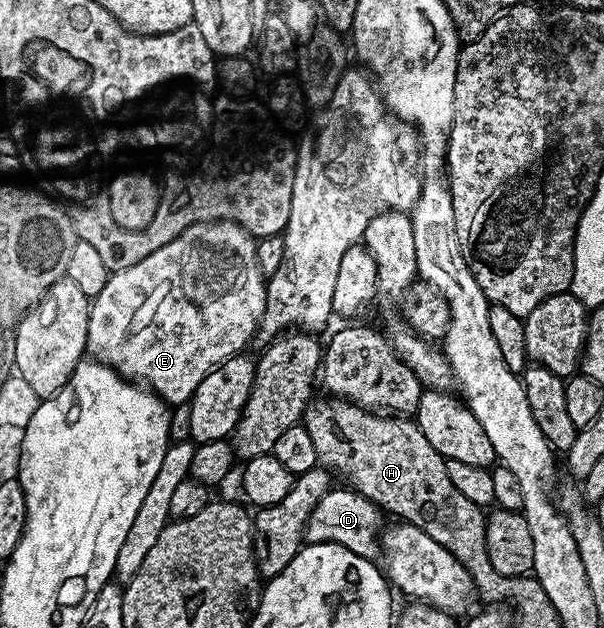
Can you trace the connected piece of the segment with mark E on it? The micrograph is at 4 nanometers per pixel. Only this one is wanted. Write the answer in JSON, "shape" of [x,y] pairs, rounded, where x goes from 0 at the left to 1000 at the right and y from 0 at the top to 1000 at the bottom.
{"shape":[[[339,352],[311,361],[285,387],[272,387],[265,400],[252,400],[245,412],[232,412],[232,419],[219,419],[219,425],[190,428],[184,433],[179,451],[172,451],[172,463],[154,475],[149,487],[149,506],[146,508],[146,540],[142,541],[142,562],[154,573],[166,575],[180,588],[194,591],[195,599],[210,607],[233,610],[252,626],[260,626],[276,645],[290,648],[313,640],[315,632],[331,616],[331,610],[353,588],[366,584],[379,568],[396,567],[401,556],[414,540],[429,529],[437,482],[440,481],[442,443],[430,432],[427,417],[427,384],[404,361],[397,361],[382,352]]]}

